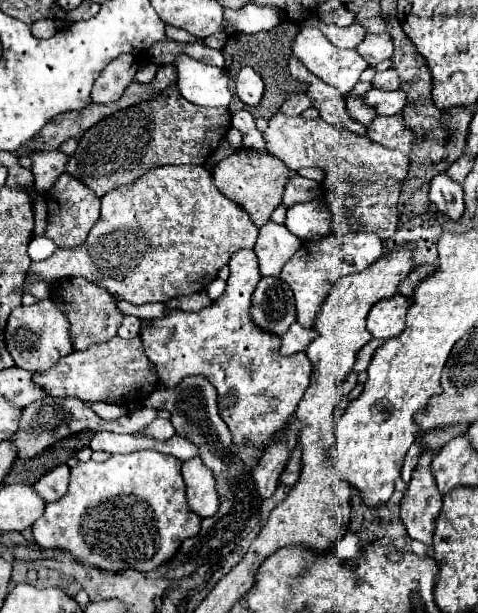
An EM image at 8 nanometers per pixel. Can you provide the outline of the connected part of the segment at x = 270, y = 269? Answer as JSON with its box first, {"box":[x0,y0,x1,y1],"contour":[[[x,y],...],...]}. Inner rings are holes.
{"box":[255,222,301,276],"contour":[[[267,222],[259,228],[255,252],[259,256],[261,276],[279,276],[283,264],[299,250],[301,242],[285,226]]]}

